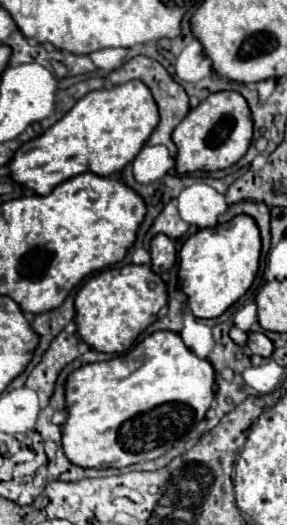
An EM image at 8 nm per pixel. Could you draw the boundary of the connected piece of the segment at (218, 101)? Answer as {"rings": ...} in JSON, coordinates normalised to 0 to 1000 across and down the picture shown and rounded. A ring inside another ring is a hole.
{"rings":[[[819,171],[742,175],[672,206],[603,251],[603,270],[617,278],[617,328],[652,331],[679,324],[742,328],[798,320],[861,290],[875,263],[882,225],[861,190]]]}

